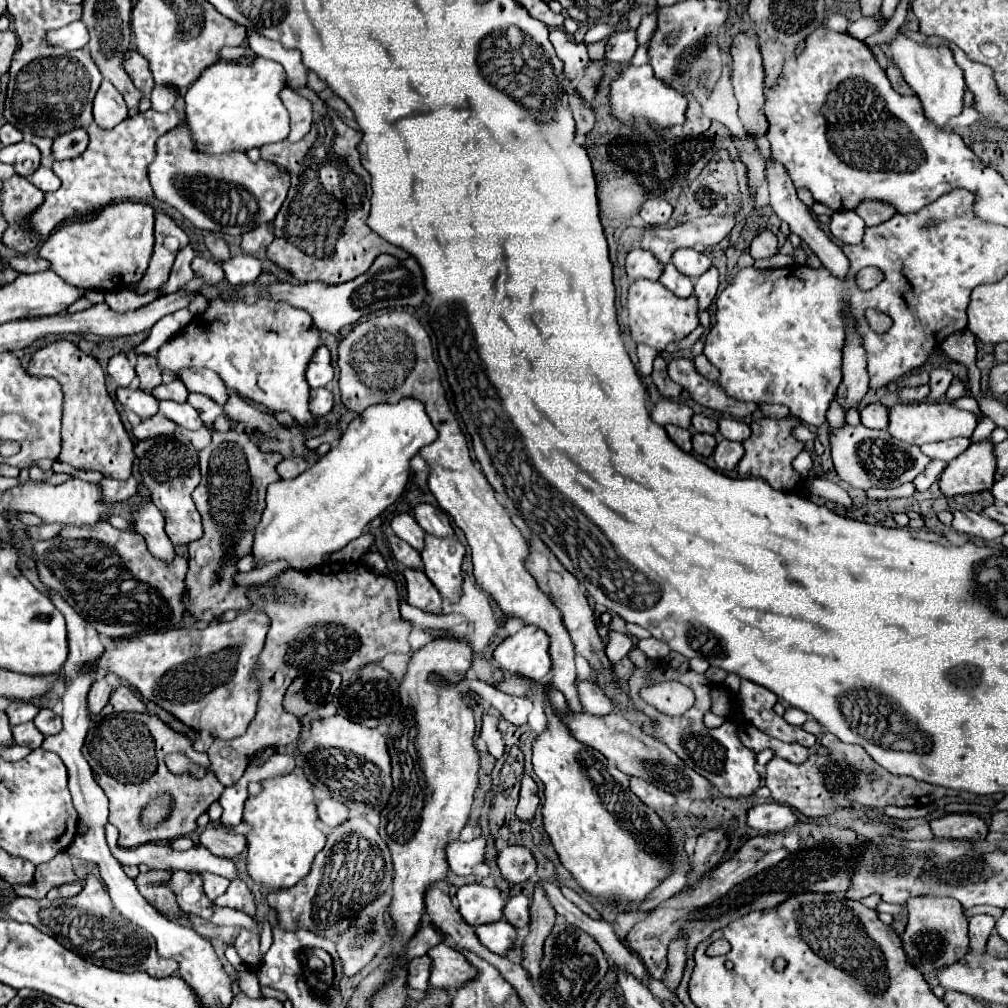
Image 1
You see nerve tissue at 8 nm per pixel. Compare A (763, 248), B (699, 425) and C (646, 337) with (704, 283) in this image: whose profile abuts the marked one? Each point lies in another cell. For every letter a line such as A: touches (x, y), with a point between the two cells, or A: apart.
A: apart
B: apart
C: touches (697, 302)

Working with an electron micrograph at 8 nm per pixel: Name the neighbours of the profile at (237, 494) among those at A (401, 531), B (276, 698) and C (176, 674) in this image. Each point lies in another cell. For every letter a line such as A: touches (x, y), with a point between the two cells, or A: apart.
A: apart
B: touches (250, 597)
C: touches (212, 621)

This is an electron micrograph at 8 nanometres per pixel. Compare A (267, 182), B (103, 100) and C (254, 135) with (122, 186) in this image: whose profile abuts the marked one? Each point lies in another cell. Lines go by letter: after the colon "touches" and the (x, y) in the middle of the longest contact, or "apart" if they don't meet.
A: touches (154, 157)
B: touches (110, 127)
C: touches (184, 113)

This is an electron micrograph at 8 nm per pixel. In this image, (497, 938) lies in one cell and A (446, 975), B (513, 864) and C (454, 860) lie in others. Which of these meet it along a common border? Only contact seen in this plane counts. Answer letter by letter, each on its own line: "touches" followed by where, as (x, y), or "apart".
A: apart
B: apart
C: apart

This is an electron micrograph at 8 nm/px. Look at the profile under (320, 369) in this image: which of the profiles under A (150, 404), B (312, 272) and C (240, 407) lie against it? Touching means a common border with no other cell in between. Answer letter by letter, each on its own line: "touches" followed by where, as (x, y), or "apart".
A: apart
B: apart
C: apart

